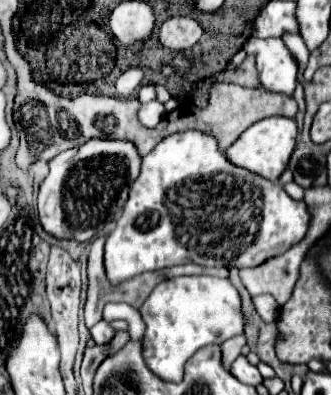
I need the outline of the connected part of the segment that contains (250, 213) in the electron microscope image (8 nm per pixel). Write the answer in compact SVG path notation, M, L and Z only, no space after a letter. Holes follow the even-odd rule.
M199 130L177 132L141 158L141 172L129 188L123 214L105 242L107 278L119 284L143 272L187 262L253 268L301 242L309 220L303 200L293 200L279 184L229 164L213 136ZM169 190L179 190L179 198L169 200Z

